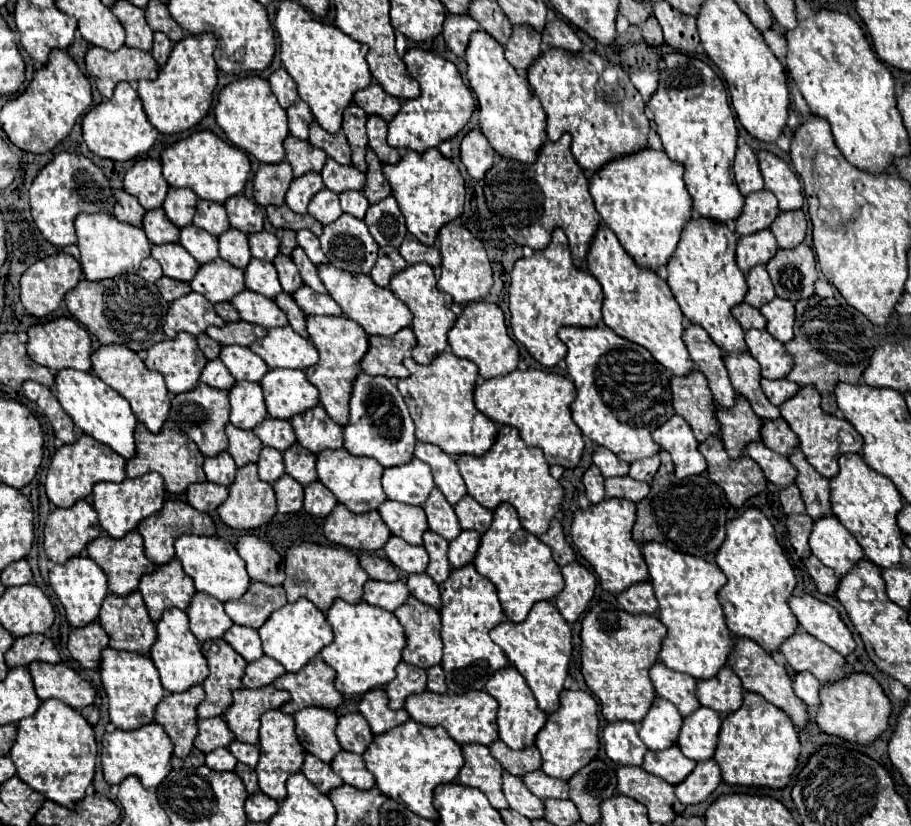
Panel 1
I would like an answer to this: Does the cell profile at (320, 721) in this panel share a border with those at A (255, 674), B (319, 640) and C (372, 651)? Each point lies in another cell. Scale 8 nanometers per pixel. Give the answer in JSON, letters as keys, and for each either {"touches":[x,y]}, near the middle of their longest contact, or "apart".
{"A":"apart","B":"apart","C":"apart"}

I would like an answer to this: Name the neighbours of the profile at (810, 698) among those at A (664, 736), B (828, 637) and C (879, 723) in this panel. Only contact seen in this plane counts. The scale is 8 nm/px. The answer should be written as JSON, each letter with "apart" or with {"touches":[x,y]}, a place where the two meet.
{"A":"apart","B":"apart","C":{"touches":[819,698]}}

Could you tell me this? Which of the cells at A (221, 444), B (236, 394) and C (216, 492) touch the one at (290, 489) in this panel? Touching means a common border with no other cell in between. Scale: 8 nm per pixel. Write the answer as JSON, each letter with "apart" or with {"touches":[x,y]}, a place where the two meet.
{"A":"apart","B":"apart","C":"apart"}

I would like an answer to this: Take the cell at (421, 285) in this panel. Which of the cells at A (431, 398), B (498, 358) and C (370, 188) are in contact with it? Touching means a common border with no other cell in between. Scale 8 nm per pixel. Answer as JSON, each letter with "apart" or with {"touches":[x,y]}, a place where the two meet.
{"A":{"touches":[429,362]},"B":{"touches":[448,331]},"C":"apart"}

